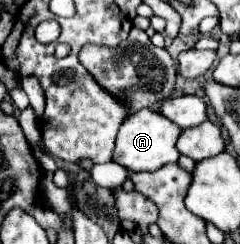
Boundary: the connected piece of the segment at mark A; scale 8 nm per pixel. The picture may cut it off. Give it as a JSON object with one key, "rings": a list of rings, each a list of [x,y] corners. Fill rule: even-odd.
{"rings":[[[139,110],[133,116],[127,116],[119,128],[117,144],[113,152],[113,160],[131,172],[155,172],[165,164],[177,164],[181,152],[177,150],[177,138],[183,132],[181,126],[175,126],[161,112],[155,110]]]}

